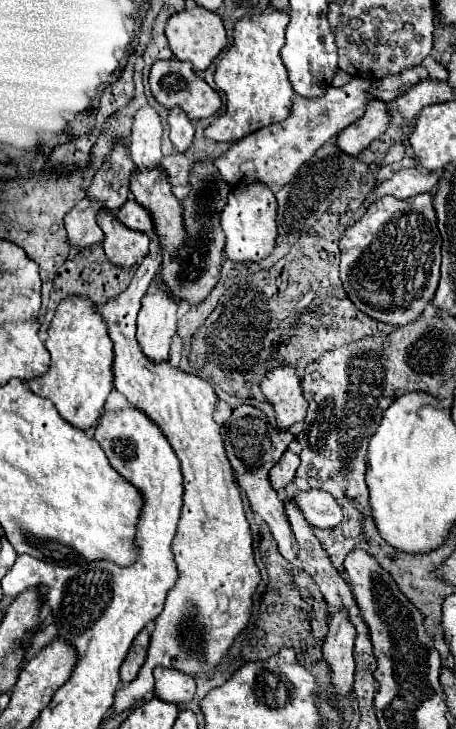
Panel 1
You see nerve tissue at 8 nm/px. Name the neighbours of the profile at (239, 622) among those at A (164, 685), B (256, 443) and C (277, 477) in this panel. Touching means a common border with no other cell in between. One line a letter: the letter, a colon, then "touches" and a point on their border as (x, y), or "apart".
A: touches (167, 667)
B: touches (226, 452)
C: apart

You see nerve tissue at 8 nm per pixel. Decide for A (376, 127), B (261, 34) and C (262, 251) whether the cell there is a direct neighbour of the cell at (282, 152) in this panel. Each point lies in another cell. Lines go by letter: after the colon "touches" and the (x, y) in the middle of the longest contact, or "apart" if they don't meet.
A: touches (356, 120)
B: touches (271, 123)
C: touches (254, 182)

